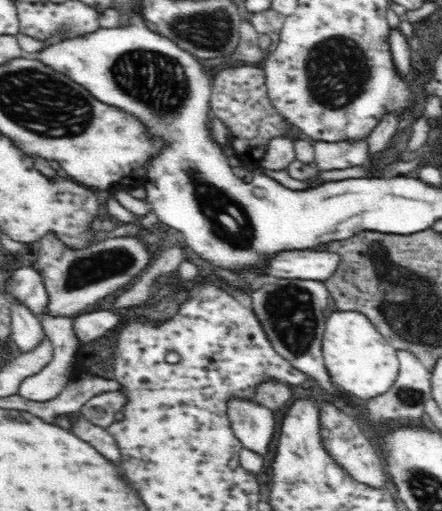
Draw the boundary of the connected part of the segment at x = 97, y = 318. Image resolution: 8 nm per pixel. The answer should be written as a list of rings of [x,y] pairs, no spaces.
[[[109,310],[83,312],[82,314],[83,316],[81,314],[74,316],[72,324],[77,341],[81,346],[93,344],[97,338],[105,336],[119,322],[119,318],[113,312],[109,312]]]

